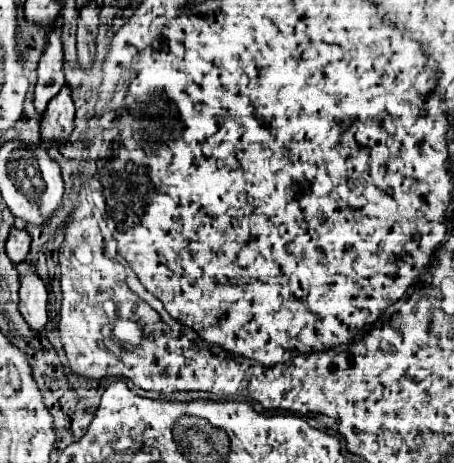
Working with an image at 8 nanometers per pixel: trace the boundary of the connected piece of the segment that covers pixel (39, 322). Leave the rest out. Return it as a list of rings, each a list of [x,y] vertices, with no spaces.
[[[28,262],[18,264],[18,272],[20,272],[20,280],[22,280],[20,302],[18,302],[20,314],[24,316],[26,324],[38,336],[42,336],[44,334],[44,326],[48,324],[48,310],[46,310],[48,292],[46,292],[46,286],[36,276],[34,268]]]

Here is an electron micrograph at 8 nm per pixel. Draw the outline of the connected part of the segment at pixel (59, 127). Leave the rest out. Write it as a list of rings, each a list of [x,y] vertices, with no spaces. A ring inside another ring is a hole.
[[[64,86],[58,96],[50,100],[46,114],[42,116],[42,142],[64,144],[74,130],[74,104],[70,98],[70,88]]]

